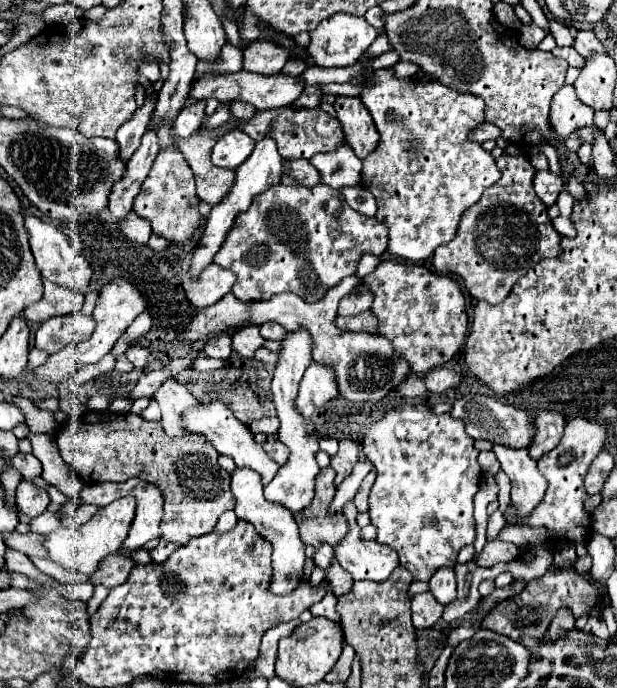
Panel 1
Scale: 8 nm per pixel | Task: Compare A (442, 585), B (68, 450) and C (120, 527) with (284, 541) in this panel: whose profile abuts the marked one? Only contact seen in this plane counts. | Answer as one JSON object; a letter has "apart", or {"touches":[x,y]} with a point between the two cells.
{"A":"apart","B":{"touches":[232,492]},"C":"apart"}

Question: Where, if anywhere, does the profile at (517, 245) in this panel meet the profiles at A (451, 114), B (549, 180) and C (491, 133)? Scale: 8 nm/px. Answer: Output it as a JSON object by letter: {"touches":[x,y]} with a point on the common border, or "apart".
{"A":{"touches":[469,207]},"B":{"touches":[536,193]},"C":"apart"}

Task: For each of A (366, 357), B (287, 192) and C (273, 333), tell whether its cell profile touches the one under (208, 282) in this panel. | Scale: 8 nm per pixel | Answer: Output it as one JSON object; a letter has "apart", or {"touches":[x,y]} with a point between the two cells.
{"A":{"touches":[214,302]},"B":{"touches":[228,269]},"C":"apart"}

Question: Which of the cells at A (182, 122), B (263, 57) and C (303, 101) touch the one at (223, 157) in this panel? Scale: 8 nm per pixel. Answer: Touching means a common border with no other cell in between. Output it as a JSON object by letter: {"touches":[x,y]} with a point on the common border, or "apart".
{"A":"apart","B":"apart","C":"apart"}

